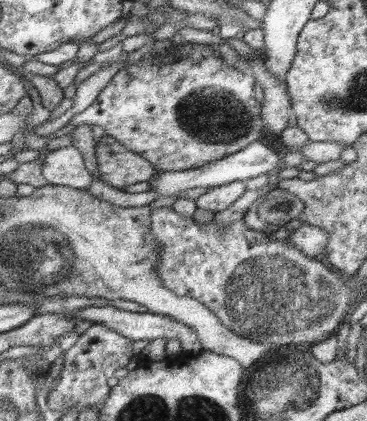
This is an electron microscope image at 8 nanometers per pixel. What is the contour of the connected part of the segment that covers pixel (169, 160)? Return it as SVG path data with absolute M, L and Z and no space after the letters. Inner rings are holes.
M180 43L178 47L179 54L183 54L183 57L179 57L177 61L173 63L135 63L135 65L125 65L123 66L112 78L109 83L103 88L103 91L99 93L97 99L93 102L93 105L90 105L83 113L78 113L74 115L72 119L73 129L72 131L80 125L89 124L101 125L104 127L107 135L113 136L120 140L122 144L125 144L125 147L128 147L130 150L137 152L144 156L145 159L148 159L158 172L164 171L185 171L188 169L202 168L206 163L216 162L219 159L223 159L228 155L233 155L244 149L245 146L249 145L252 141L260 140L262 141L263 135L261 135L261 129L263 129L264 123L260 118L262 106L254 98L253 84L256 79L251 73L241 72L229 66L224 61L221 61L220 57L215 57L213 55L214 45L213 44L199 44L199 43Z

